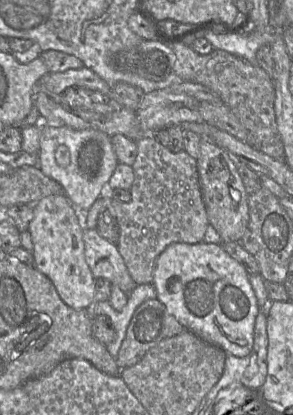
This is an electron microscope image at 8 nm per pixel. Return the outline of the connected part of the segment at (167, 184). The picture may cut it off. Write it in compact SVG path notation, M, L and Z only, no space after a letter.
M153 136L137 144L137 156L132 164L134 181L131 200L121 202L111 198L107 210L119 226L117 247L136 285L152 284L158 256L172 243L203 242L209 221L199 183L197 160L187 152L174 153Z

